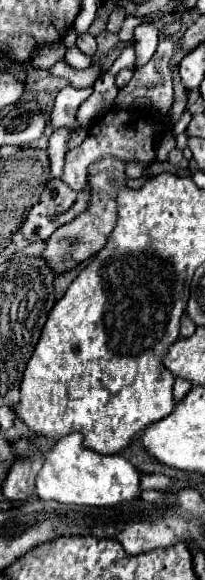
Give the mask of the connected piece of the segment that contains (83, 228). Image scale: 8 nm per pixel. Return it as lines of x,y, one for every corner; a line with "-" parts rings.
102,157
102,159
94,161
94,163
90,163
88,179
90,179
88,209
82,211
70,223
60,225
44,243
46,247
42,251
42,259
54,271
54,275
66,273
66,271
78,267
82,261
90,259
106,243
108,235
114,229
114,223
116,223
116,187
126,183
124,161
120,161
116,157

